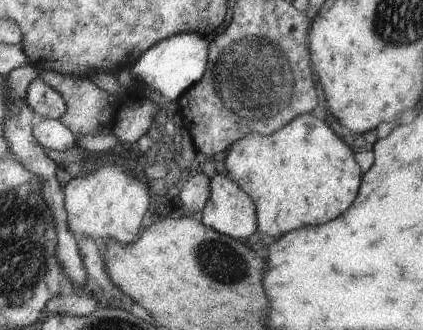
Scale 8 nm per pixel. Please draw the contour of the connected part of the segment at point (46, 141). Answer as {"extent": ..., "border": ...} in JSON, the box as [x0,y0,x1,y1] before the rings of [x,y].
{"extent":[33,117,78,151],"border":[[[37,117],[33,123],[33,134],[44,148],[56,151],[66,151],[78,144],[74,133],[59,119]]]}

